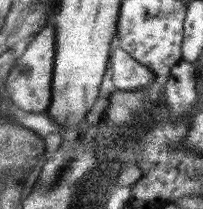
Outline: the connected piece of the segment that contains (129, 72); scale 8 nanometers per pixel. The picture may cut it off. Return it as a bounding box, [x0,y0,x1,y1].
[109,46,155,90]

